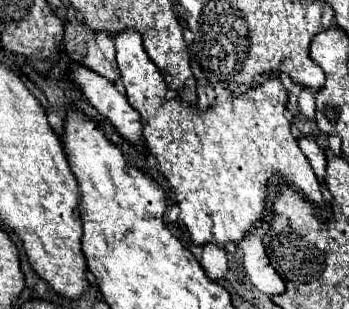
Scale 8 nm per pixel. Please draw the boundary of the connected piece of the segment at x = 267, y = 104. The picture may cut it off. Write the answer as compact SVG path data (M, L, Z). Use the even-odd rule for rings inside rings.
M125 29L121 33L115 33L113 41L115 41L115 59L121 71L129 105L141 115L143 139L149 151L159 161L159 169L175 193L175 201L181 209L179 219L187 227L191 241L195 245L215 243L219 247L225 247L225 243L229 241L239 243L245 237L247 229L263 219L265 203L267 203L267 181L277 171L279 171L279 179L291 185L295 183L295 187L307 193L307 197L311 197L311 201L315 201L319 207L325 205L319 181L307 157L301 153L295 137L289 131L291 123L285 117L287 91L277 77L271 75L263 83L233 93L227 101L219 105L211 105L207 111L199 111L195 105L189 105L171 93L171 89L165 85L161 71L149 59L141 43L141 35L135 29Z

